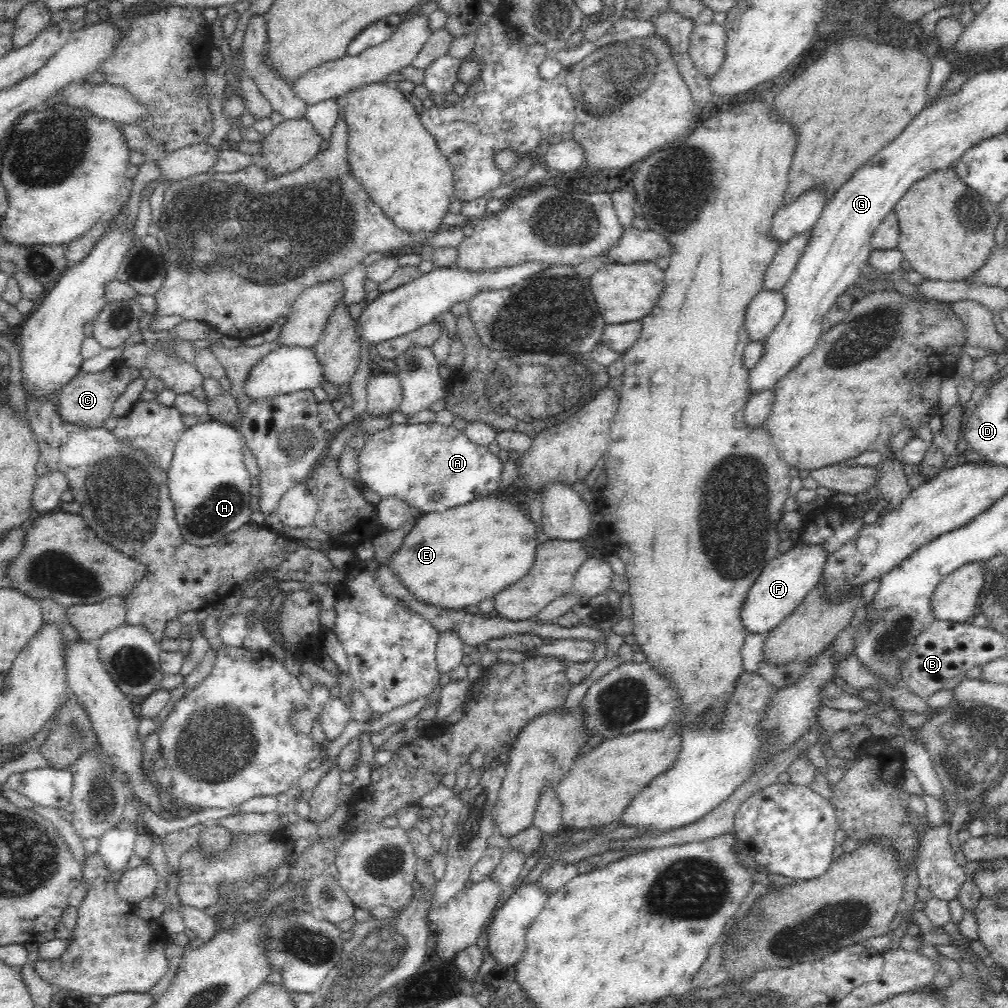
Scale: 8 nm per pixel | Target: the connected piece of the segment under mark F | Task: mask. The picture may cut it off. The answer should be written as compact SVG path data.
M797 542L790 550L772 558L748 590L740 608L740 617L748 634L766 634L792 614L806 595L818 585L828 556L822 545Z

